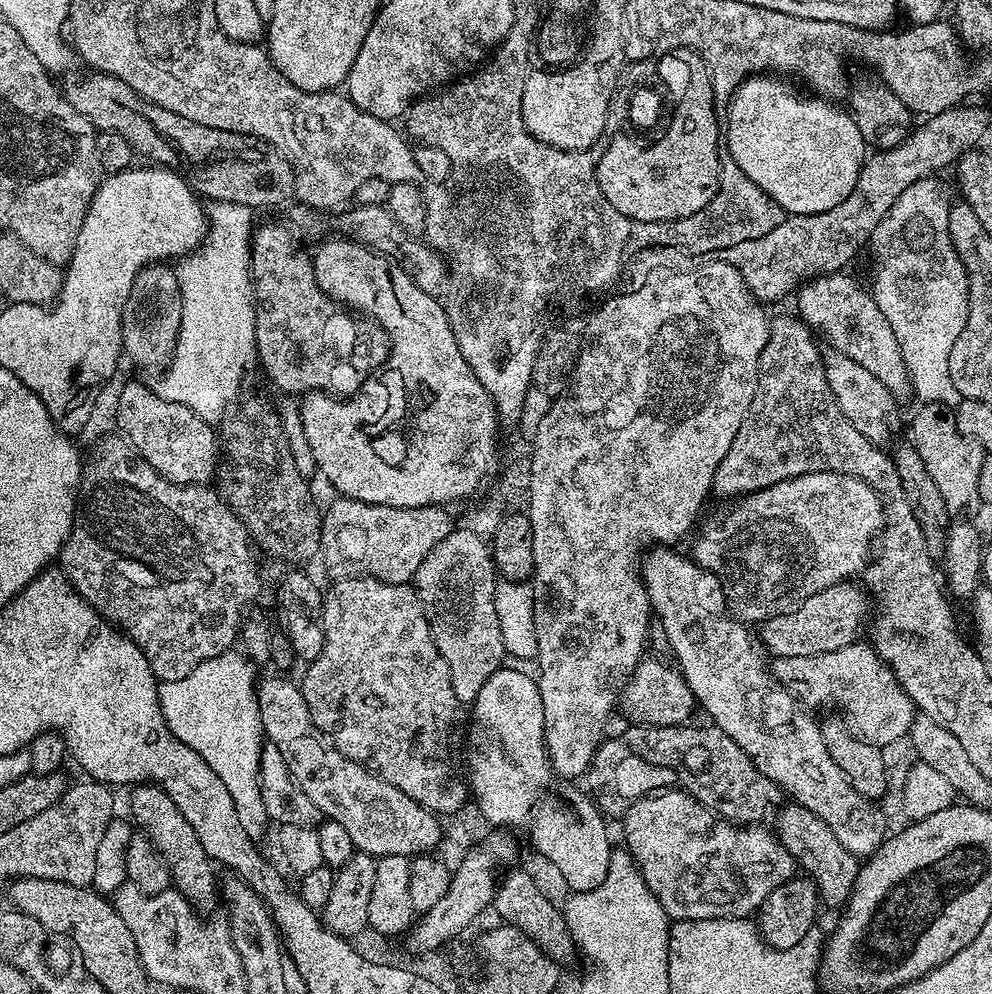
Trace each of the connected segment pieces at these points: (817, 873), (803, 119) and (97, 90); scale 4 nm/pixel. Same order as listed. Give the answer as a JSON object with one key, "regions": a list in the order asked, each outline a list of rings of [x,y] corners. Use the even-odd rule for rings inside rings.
{"regions":[[[[795,802],[786,804],[775,813],[775,835],[780,843],[786,846],[786,850],[794,857],[797,865],[803,871],[804,868],[808,871],[805,872],[807,879],[815,882],[823,907],[843,909],[854,890],[854,882],[860,873],[861,861],[854,854],[850,854],[850,850],[846,850],[842,842],[838,842],[834,830],[830,830],[830,826],[826,826],[826,822],[818,818],[818,814],[814,814],[808,808],[803,808],[801,804]]],[[[757,74],[745,78],[736,87],[730,99],[727,101],[728,107],[728,124],[726,120],[726,152],[733,164],[741,168],[742,172],[754,182],[754,186],[758,186],[768,197],[772,199],[779,208],[785,213],[794,216],[805,216],[806,214],[822,214],[822,210],[830,210],[834,206],[838,206],[838,202],[843,202],[850,195],[850,190],[854,190],[854,182],[858,182],[858,174],[862,170],[866,159],[866,145],[862,134],[858,130],[855,120],[847,111],[836,112],[835,103],[829,102],[827,99],[821,98],[815,94],[805,94],[803,91],[795,92],[791,88],[787,79],[781,78],[776,74]]],[[[95,70],[86,74],[72,74],[63,81],[66,102],[70,102],[82,118],[89,120],[97,133],[122,134],[122,138],[130,142],[133,153],[140,155],[141,152],[148,159],[145,161],[179,169],[192,191],[205,201],[222,200],[259,210],[272,208],[293,195],[292,165],[266,141],[190,122],[190,118],[182,118],[182,114],[174,114],[172,110],[143,100],[118,78]]]]}

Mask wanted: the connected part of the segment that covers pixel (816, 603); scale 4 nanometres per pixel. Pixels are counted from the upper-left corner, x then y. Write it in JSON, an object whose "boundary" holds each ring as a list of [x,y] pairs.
{"boundary":[[[841,582],[810,594],[800,603],[799,608],[792,608],[777,616],[763,621],[758,628],[758,639],[767,655],[775,658],[802,658],[814,654],[830,654],[861,639],[860,627],[864,624],[864,615],[870,612],[870,600],[863,587],[852,582]]]}

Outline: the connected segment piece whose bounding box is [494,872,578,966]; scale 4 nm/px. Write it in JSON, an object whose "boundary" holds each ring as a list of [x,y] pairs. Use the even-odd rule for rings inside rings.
{"boundary":[[[512,872],[499,881],[494,912],[506,924],[512,924],[519,932],[523,932],[529,940],[542,949],[550,959],[561,966],[567,966],[572,959],[577,959],[578,947],[571,934],[568,933],[568,923],[564,921],[564,913],[542,889],[536,885],[536,880],[528,872]]]}

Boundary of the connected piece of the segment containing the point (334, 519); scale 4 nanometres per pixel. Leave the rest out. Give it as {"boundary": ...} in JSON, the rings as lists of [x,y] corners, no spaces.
{"boundary":[[[336,498],[322,516],[320,529],[320,551],[322,561],[328,567],[333,581],[349,580],[351,576],[373,576],[387,584],[412,584],[416,579],[418,566],[434,550],[442,538],[449,536],[454,530],[452,516],[447,507],[433,506],[430,508],[395,508],[394,506],[378,506],[347,498]]]}

